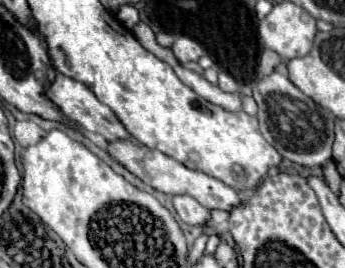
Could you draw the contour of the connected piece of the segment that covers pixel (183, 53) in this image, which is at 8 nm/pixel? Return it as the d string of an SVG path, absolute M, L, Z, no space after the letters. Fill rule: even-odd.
M179 36L173 44L173 54L177 56L179 62L191 62L191 60L199 60L205 50L201 48L201 44L197 44L197 40L189 38L189 36Z

